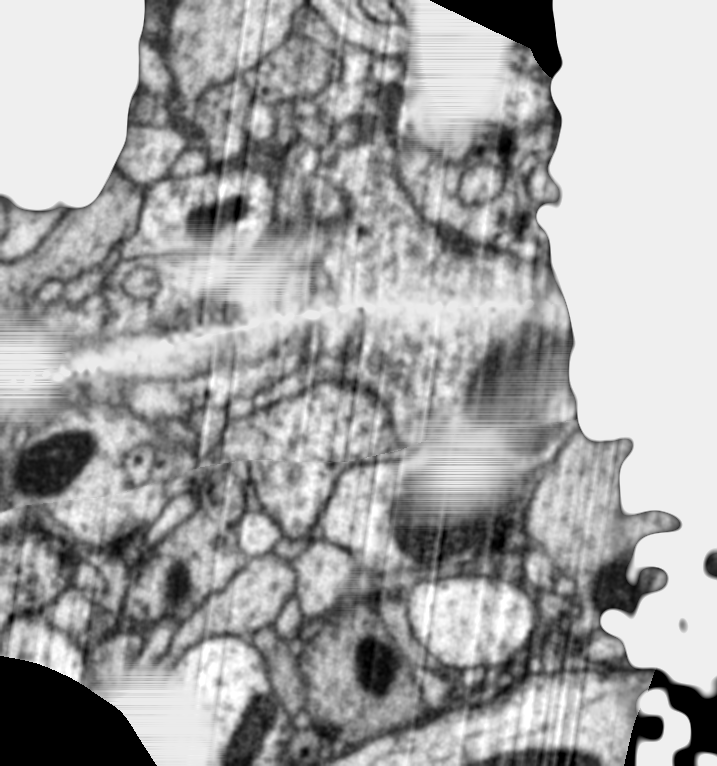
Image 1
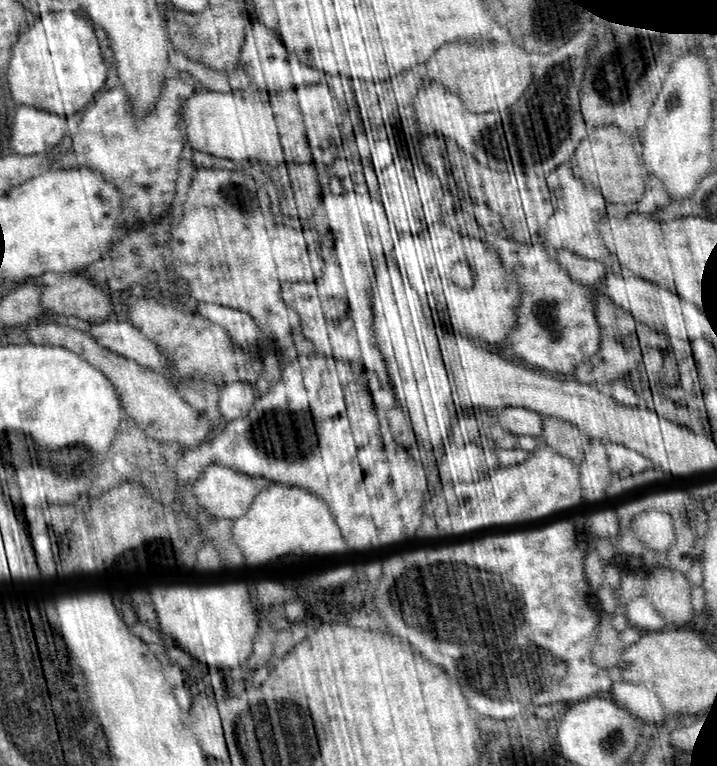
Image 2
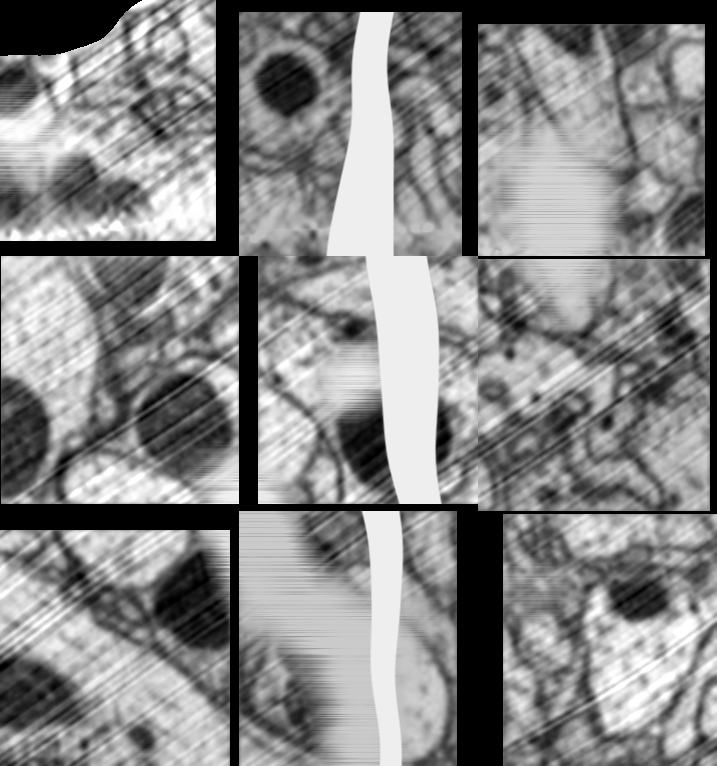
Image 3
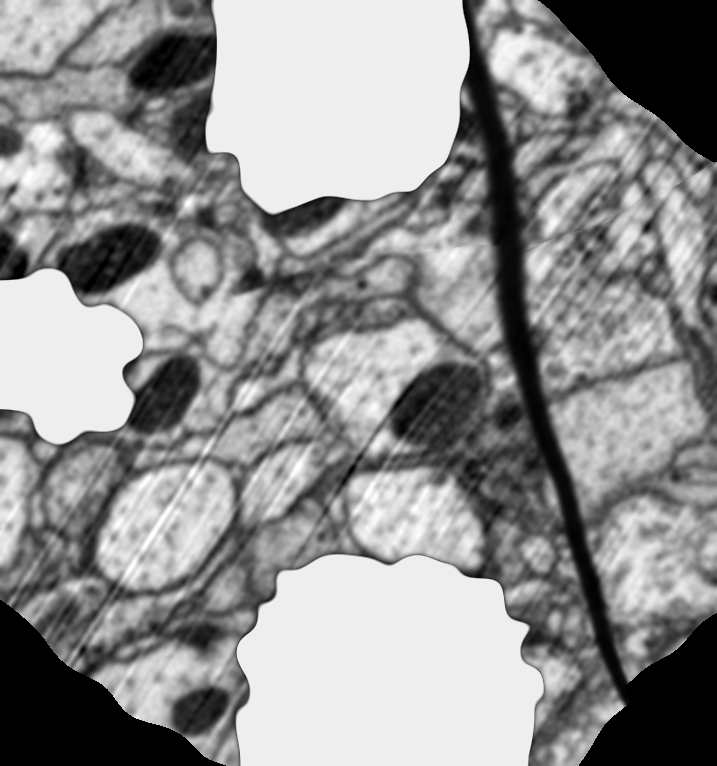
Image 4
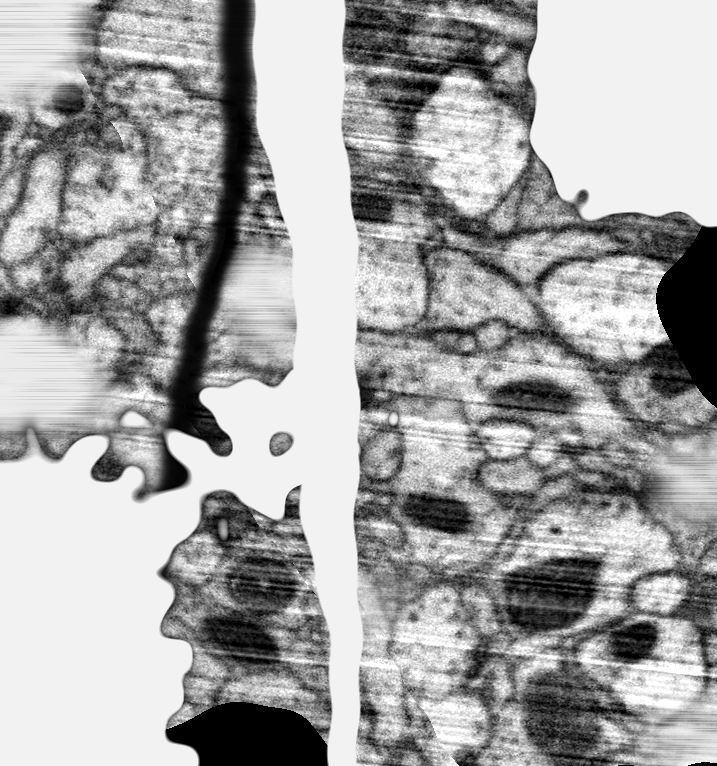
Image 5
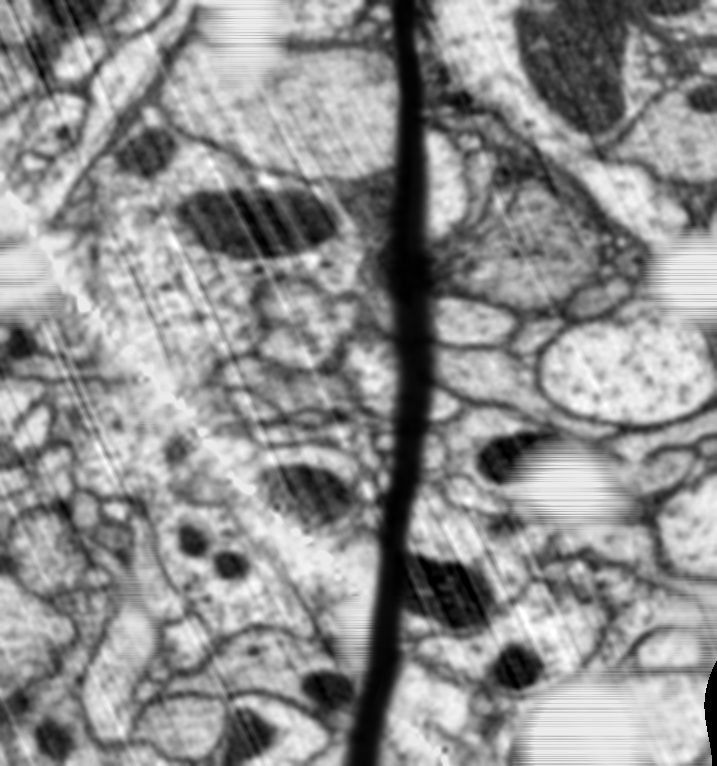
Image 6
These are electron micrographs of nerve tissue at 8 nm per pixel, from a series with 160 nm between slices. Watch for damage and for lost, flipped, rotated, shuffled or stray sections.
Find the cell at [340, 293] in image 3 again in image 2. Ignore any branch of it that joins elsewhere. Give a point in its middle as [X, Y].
[423, 387]

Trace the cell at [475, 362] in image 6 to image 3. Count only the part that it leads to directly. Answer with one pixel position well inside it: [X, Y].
[520, 746]

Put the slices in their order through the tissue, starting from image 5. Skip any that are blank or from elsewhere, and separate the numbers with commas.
5, 4, 6, 1, 2, 3

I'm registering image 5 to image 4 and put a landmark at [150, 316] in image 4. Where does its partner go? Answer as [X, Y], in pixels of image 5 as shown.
[457, 448]

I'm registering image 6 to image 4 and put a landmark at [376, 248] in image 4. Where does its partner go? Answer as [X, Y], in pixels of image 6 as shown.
[307, 416]

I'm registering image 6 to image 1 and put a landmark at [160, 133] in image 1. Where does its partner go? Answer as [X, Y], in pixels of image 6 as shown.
[159, 647]

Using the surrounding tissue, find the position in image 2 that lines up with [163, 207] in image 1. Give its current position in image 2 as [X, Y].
[541, 266]

